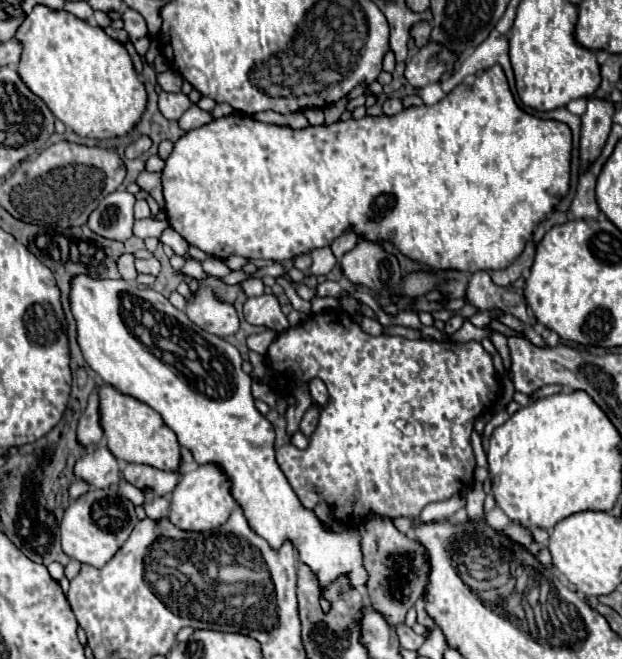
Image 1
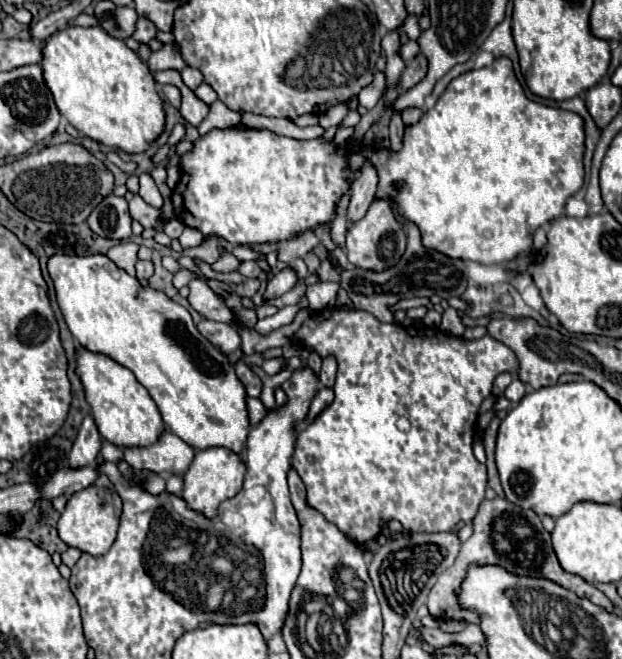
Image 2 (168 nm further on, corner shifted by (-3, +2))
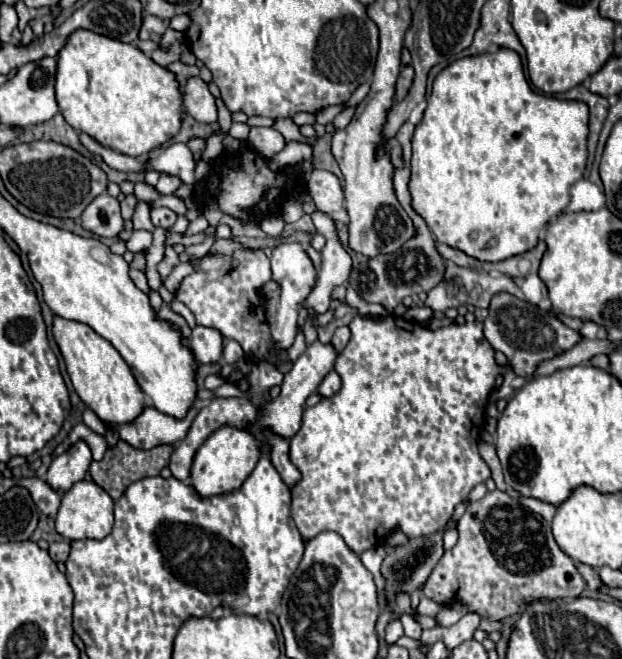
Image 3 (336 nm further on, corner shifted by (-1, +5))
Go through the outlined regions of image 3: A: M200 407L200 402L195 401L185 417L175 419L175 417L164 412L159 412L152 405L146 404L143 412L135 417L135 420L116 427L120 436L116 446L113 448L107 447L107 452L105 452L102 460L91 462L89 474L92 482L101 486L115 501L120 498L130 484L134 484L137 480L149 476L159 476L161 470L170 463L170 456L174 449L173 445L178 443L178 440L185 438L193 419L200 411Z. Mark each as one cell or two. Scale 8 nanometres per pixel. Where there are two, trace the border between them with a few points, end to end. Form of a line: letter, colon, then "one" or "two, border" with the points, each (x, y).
A: two, border (120, 439), (136, 447), (144, 448), (152, 447), (159, 443), (172, 445)

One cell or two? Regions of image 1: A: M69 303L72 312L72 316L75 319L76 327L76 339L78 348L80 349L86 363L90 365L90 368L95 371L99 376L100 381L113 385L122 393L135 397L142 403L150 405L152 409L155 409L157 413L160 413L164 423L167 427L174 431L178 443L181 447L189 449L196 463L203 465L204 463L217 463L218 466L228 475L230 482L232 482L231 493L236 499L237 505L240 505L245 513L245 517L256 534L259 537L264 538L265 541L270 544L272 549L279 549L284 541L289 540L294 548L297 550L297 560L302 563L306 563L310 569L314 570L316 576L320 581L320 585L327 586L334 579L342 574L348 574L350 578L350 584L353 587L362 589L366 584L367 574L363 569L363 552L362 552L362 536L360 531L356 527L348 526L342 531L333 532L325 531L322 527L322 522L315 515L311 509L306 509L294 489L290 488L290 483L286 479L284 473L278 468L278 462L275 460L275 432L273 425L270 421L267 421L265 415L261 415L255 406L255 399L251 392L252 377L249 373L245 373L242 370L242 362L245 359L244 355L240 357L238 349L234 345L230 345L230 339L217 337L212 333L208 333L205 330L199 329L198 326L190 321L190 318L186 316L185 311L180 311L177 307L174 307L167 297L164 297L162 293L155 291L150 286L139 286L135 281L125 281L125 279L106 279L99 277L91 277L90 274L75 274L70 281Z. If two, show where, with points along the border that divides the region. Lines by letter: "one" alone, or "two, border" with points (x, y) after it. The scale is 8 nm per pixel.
A: one

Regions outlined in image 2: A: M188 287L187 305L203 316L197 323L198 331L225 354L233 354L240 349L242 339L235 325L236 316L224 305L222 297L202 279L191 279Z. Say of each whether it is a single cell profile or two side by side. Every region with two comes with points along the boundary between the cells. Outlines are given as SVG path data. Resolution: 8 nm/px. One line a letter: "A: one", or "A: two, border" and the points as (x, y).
A: two, border (203, 318), (211, 318), (234, 324)

